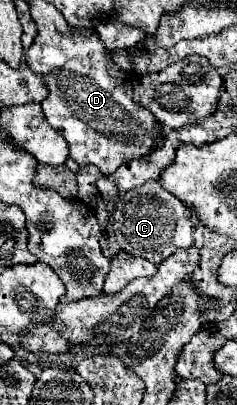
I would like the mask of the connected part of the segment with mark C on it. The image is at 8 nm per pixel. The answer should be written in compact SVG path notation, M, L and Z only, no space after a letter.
M157 181L121 193L113 211L113 231L123 251L143 257L151 263L161 263L179 247L187 249L193 245L191 211L181 199L175 199L175 195L165 191Z

